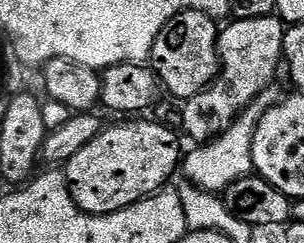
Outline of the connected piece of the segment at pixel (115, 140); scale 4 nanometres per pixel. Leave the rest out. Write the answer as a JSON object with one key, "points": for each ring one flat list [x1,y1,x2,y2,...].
{"points":[[121,119,118,125,102,128,101,133,83,151,78,151,70,161,65,162,63,172,75,203,84,213,114,213,120,209,131,209,135,202,142,201,159,189,170,184,169,176,178,172,183,161,183,148,177,137,165,125,145,119]]}

